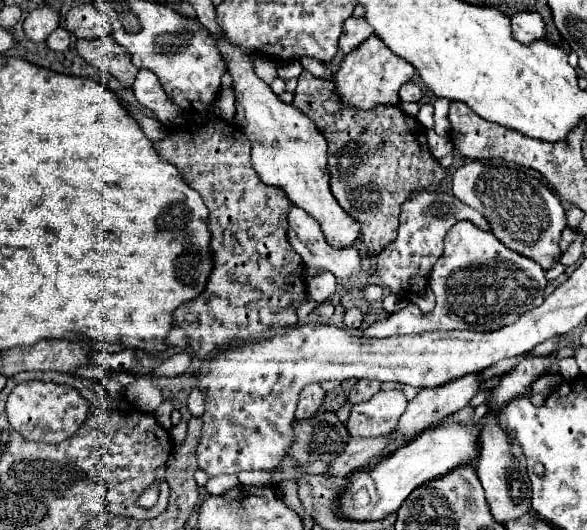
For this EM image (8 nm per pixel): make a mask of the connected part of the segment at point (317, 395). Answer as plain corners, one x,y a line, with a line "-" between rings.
307,384
307,388
303,388
303,392
299,394
295,418
297,420
311,418
319,410
319,406
323,402
323,396
325,396
325,390
321,388
321,384

